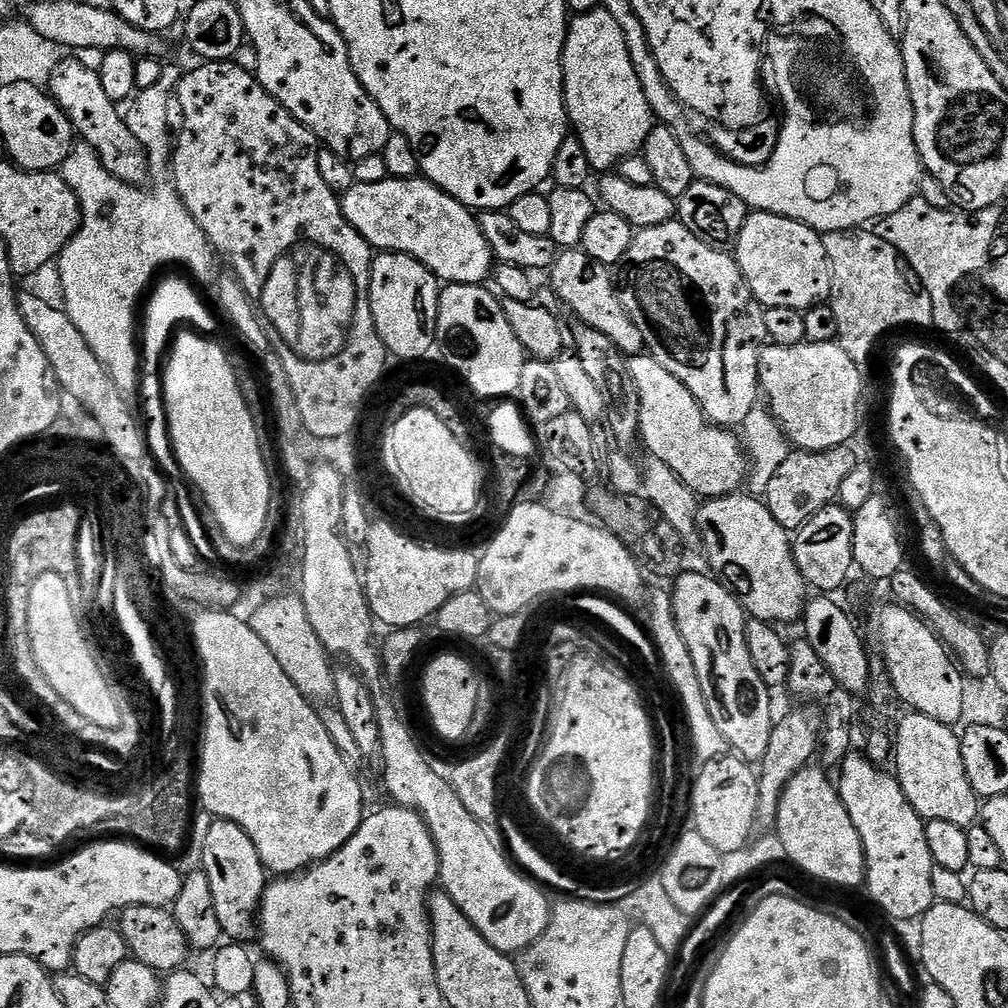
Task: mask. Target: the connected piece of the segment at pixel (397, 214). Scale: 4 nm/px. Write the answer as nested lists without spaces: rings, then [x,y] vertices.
[[[389,178],[373,184],[353,183],[352,189],[343,193],[342,203],[350,226],[354,226],[373,249],[412,256],[445,285],[483,285],[484,279],[493,275],[490,242],[486,242],[473,209],[459,204],[430,180]]]

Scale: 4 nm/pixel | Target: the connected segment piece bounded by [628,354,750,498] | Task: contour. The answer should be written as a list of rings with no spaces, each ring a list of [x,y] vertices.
[[[641,354],[631,357],[628,360],[628,369],[634,378],[634,386],[638,386],[639,439],[644,440],[645,446],[648,447],[647,451],[662,458],[662,462],[666,462],[666,466],[670,466],[670,470],[674,470],[674,474],[678,474],[678,478],[682,478],[682,482],[686,482],[686,486],[690,486],[690,490],[694,490],[697,497],[715,498],[739,493],[750,467],[741,437],[735,431],[713,424],[700,409],[694,394],[690,394],[690,390],[686,390],[686,386],[682,386],[682,382],[678,382],[678,378],[674,378],[674,374],[670,374],[670,370],[666,370],[666,366],[662,366],[652,356]]]

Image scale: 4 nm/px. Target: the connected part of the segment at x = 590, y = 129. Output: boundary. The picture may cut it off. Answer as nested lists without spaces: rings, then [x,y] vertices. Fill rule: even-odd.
[[[603,6],[571,17],[564,43],[564,105],[571,131],[578,142],[582,142],[582,150],[586,150],[586,158],[590,160],[592,171],[596,174],[607,173],[626,157],[637,155],[654,127],[648,90],[640,81],[640,72],[632,61],[626,34],[622,34],[622,26],[614,22],[614,14],[607,12]]]

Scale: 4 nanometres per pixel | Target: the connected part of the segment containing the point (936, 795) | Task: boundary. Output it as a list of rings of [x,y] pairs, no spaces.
[[[909,711],[907,715],[894,728],[894,775],[899,780],[910,806],[914,806],[914,810],[925,822],[954,822],[954,826],[962,826],[965,830],[971,828],[981,815],[982,800],[977,796],[974,786],[970,786],[970,778],[966,778],[966,766],[962,762],[962,746],[957,729],[934,718],[926,718],[926,714],[921,712]]]

